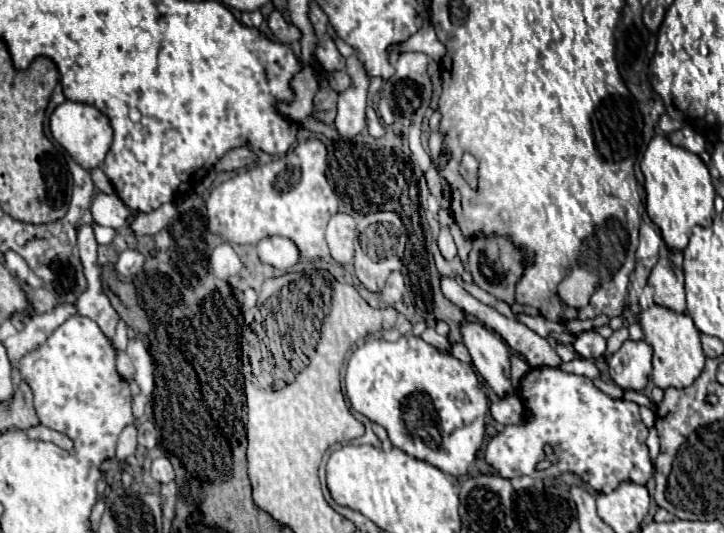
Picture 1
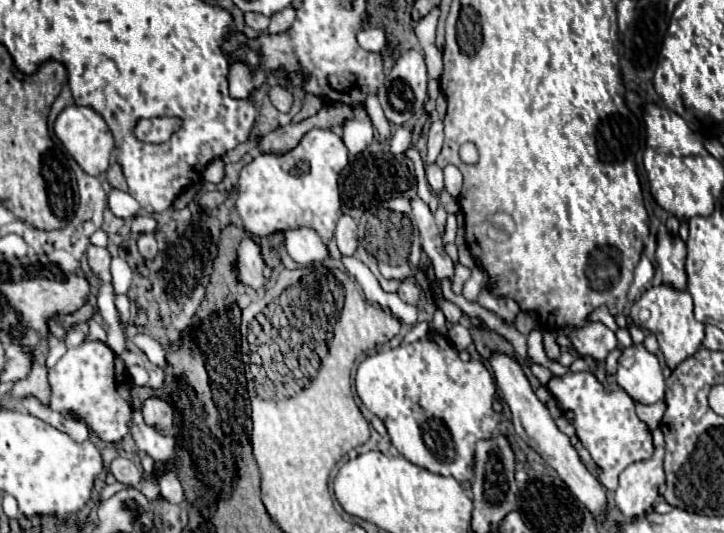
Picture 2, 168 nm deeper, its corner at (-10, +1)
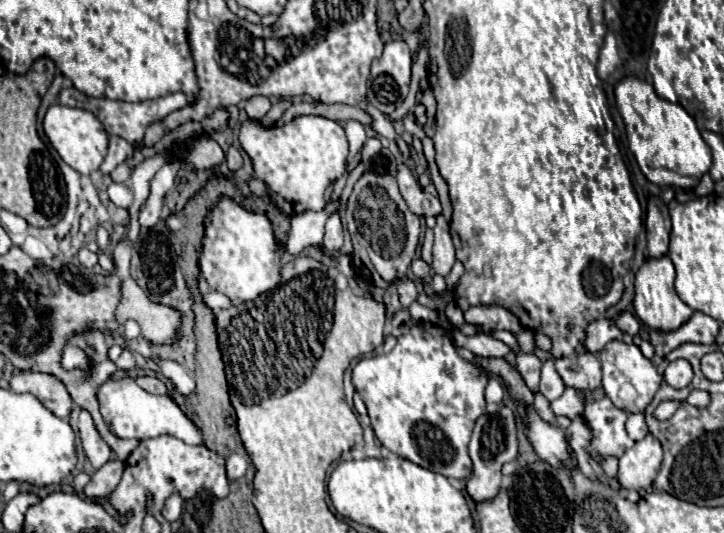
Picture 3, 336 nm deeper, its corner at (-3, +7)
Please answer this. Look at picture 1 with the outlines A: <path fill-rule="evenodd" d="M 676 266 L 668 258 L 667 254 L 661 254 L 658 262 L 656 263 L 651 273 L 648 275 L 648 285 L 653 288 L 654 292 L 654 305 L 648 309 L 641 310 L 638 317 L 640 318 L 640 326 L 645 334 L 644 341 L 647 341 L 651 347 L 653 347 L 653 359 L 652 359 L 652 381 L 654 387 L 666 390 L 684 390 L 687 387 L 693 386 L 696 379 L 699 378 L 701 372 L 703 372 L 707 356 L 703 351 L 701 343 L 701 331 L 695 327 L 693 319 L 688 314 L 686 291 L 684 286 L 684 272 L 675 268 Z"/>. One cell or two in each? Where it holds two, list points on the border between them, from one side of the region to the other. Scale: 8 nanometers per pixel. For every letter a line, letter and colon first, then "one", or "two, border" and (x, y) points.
A: two, border (655, 304), (671, 309), (687, 314)

